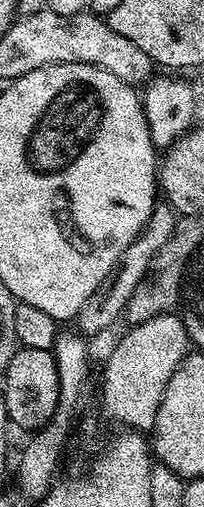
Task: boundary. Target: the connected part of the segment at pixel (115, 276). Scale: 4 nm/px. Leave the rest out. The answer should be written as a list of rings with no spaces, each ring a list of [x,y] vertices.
[[[158,204],[154,207],[144,229],[132,241],[130,248],[126,248],[126,252],[122,252],[122,256],[114,264],[114,268],[108,273],[106,280],[102,280],[102,284],[98,284],[94,296],[90,296],[90,300],[86,300],[86,304],[82,304],[82,308],[76,314],[74,326],[79,333],[85,336],[100,334],[115,324],[116,317],[119,319],[125,313],[125,306],[135,289],[138,288],[138,284],[143,281],[152,258],[162,248],[166,240],[171,239],[177,219],[178,215],[171,206]]]

